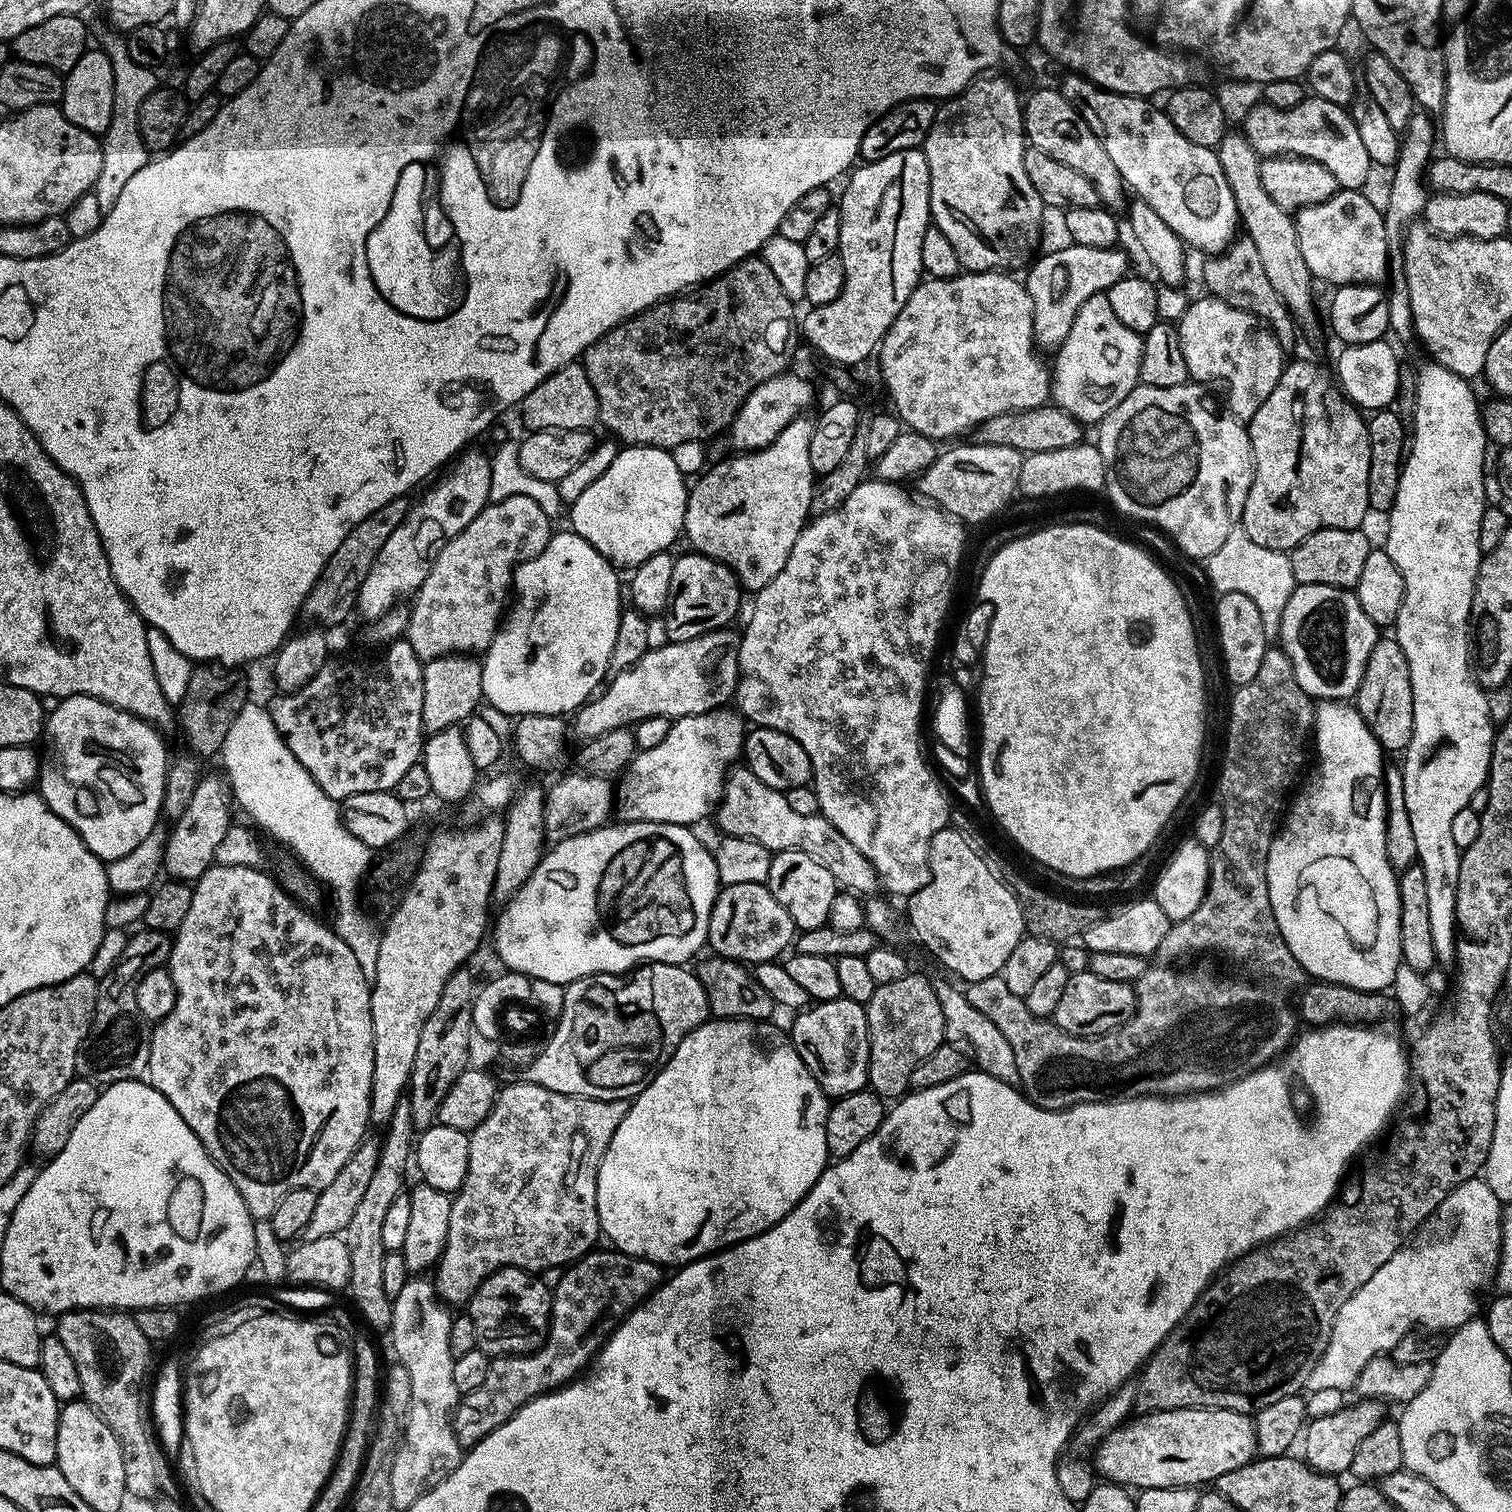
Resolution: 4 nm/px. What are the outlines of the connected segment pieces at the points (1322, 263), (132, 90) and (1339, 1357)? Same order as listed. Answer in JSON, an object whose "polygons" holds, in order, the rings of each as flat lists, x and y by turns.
{"polygons":[[[1355,188,1337,190,1326,202,1318,202,1314,206,1306,206,1295,213,1298,230,1298,246,1302,249,1302,258,1306,258,1306,266,1312,271,1317,281,1325,280,1331,286,1342,284,1375,284,1379,285,1388,275,1388,250,1384,213,1372,205,1368,196]],[[112,32,105,34,102,50,110,58,110,66,114,70,114,110,110,126,102,133,102,174,98,174,94,189,103,213,109,212,114,202,118,202,118,194,122,194,126,182,130,182,130,178,134,178,134,174,138,174,138,170,148,164,150,153,138,130,138,110,142,102,146,102,146,98,158,87,157,73,146,66,138,66,138,62,130,58,125,37]],[[1483,1178,1462,1182,1454,1191,1441,1202,1439,1215,1448,1216,1448,1224,1452,1229,1448,1236,1436,1236,1417,1248,1405,1246,1400,1248,1382,1270,1374,1273,1374,1278,1366,1282,1338,1310,1334,1318,1334,1326,1330,1334,1330,1342,1318,1358,1314,1370,1310,1370,1310,1378,1306,1385,1309,1393,1318,1390,1335,1389,1347,1393,1355,1389,1358,1374,1362,1374,1362,1366,1375,1356,1391,1353,1392,1349,1404,1336,1413,1331,1412,1327,1420,1323,1424,1328,1461,1328,1467,1320,1477,1319,1480,1308,1479,1292,1487,1284,1491,1285,1496,1279,1496,1268,1500,1265,1500,1243,1504,1237,1502,1223,1502,1203,1494,1196,1494,1191]]]}

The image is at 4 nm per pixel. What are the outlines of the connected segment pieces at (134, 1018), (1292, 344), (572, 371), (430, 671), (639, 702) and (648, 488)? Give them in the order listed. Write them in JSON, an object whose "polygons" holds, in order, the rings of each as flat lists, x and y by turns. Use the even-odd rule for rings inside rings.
{"polygons":[[[133,931,129,935,125,949,122,950,120,960,105,977,98,980,96,1013,92,1015,92,1025,88,1031,88,1036,80,1046,80,1053,76,1055,76,1076,82,1080,89,1080,97,1086,116,1084,120,1080,135,1080,143,1077,148,1071,152,1037,149,1025,146,1023,143,1014,138,1010,136,987,140,979,147,972,167,965,168,956,172,953,172,936,166,932,139,931,136,933]],[[1241,235,1232,241,1223,252,1213,255,1204,264,1204,284,1209,293,1222,302,1238,310,1246,310,1260,319,1261,325,1267,326,1276,335,1280,347,1285,350,1295,349,1298,341,1298,325,1288,307,1282,302,1278,290,1270,286,1266,279,1266,270,1262,266,1258,249,1250,242,1248,235]],[[580,362,562,366,541,384,534,386,534,390,530,390,530,394,520,401,519,412,528,430,592,430,597,427,600,418,594,386,590,386,590,378]],[[468,654,440,656,424,664,422,678,422,722,425,733,441,732,447,728,463,725,469,716,481,707,483,663]],[[732,630,707,632,705,636,694,638,690,642,678,642,677,644,669,642,662,645,661,648,648,651,633,668,615,673,607,681,606,687,599,695,589,699,588,703,581,704,574,716,576,719,576,724,574,720,574,732,575,735,577,732,584,739,584,742,591,742,594,738,598,738,610,730,635,726,641,720,651,716,675,718,714,712,723,709,727,705,724,703,727,700,729,703,735,697,736,684,739,681,740,649,737,633,732,633]],[[624,446,617,451,606,474,570,505,570,528,617,569,635,570,646,558,669,551,671,544,681,539,689,491,686,477,674,466,671,451]]]}

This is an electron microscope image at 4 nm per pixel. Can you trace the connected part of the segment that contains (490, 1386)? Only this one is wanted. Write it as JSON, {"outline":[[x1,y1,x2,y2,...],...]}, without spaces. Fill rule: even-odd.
{"outline":[[593,1250,588,1255,581,1256,575,1264,567,1265,559,1273,560,1281,552,1288,552,1325,548,1327,548,1338,544,1345,535,1352,523,1356,495,1357,490,1370,486,1370,486,1379,482,1381,482,1386,478,1386,478,1390,473,1392,463,1393,452,1417,452,1429,460,1449,467,1450,478,1442,482,1442,486,1434,501,1428,519,1408,526,1406,537,1396,563,1388,565,1384,577,1379,591,1365,596,1353,603,1348,621,1320,633,1308,640,1307,660,1287,662,1283,661,1265,642,1258,627,1256,624,1252,600,1251]]}

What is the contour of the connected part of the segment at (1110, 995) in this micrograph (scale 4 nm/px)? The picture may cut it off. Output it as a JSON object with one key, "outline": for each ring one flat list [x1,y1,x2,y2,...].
{"outline":[[1090,971,1071,973,1058,1001,1054,1022,1062,1030,1075,1036,1104,1036,1115,1032,1136,1013,1136,989,1126,981,1116,982,1100,978]]}

